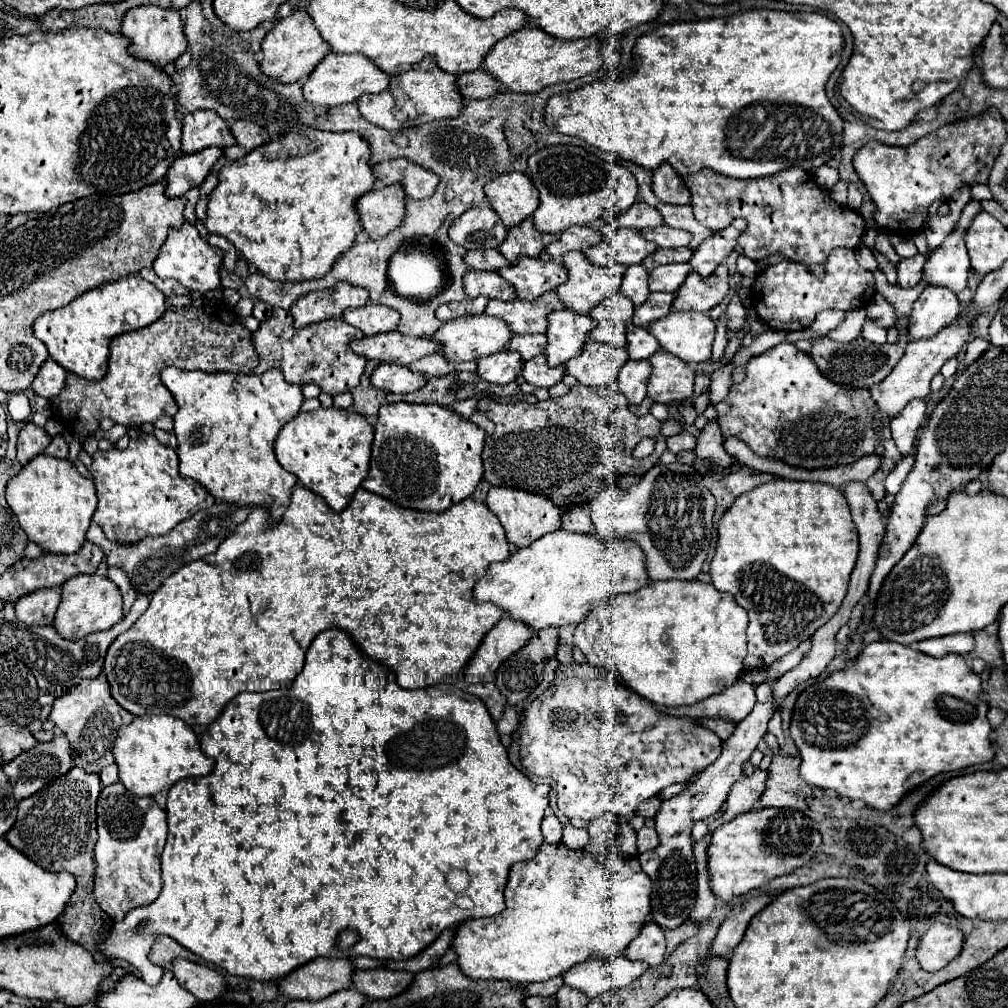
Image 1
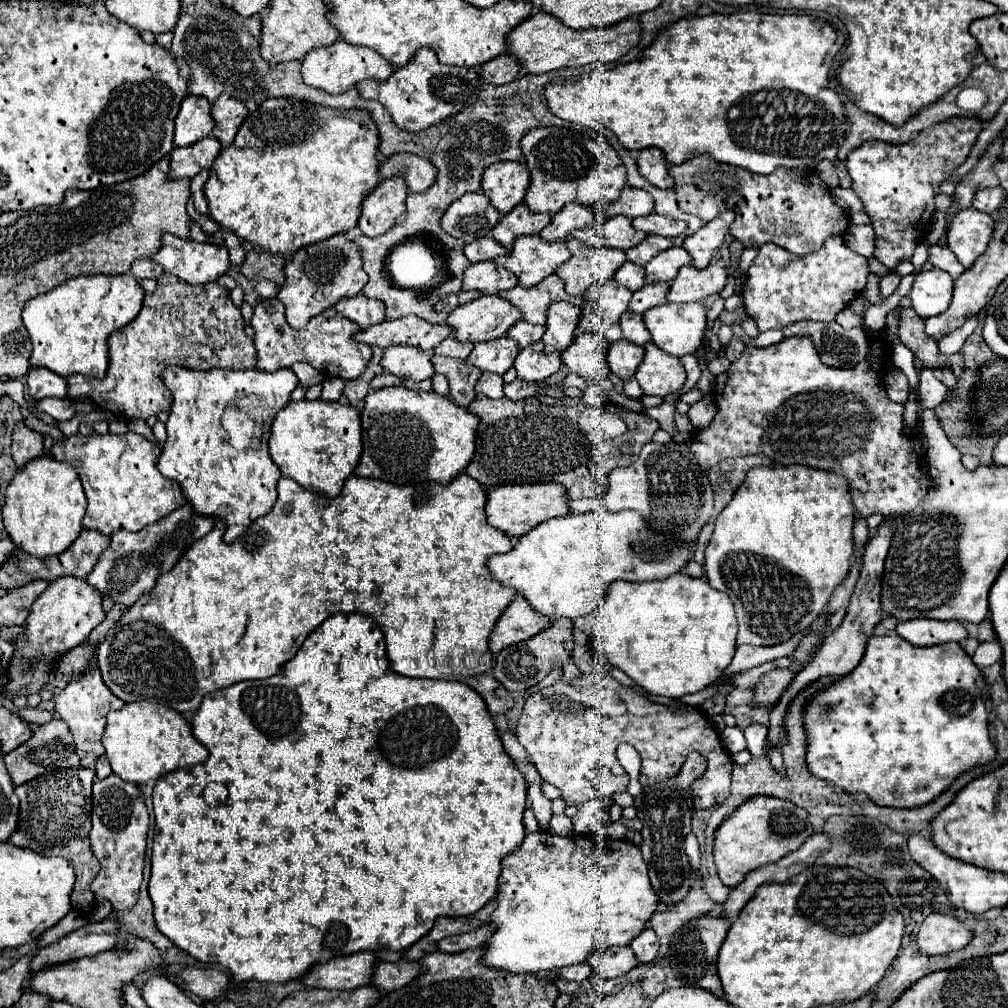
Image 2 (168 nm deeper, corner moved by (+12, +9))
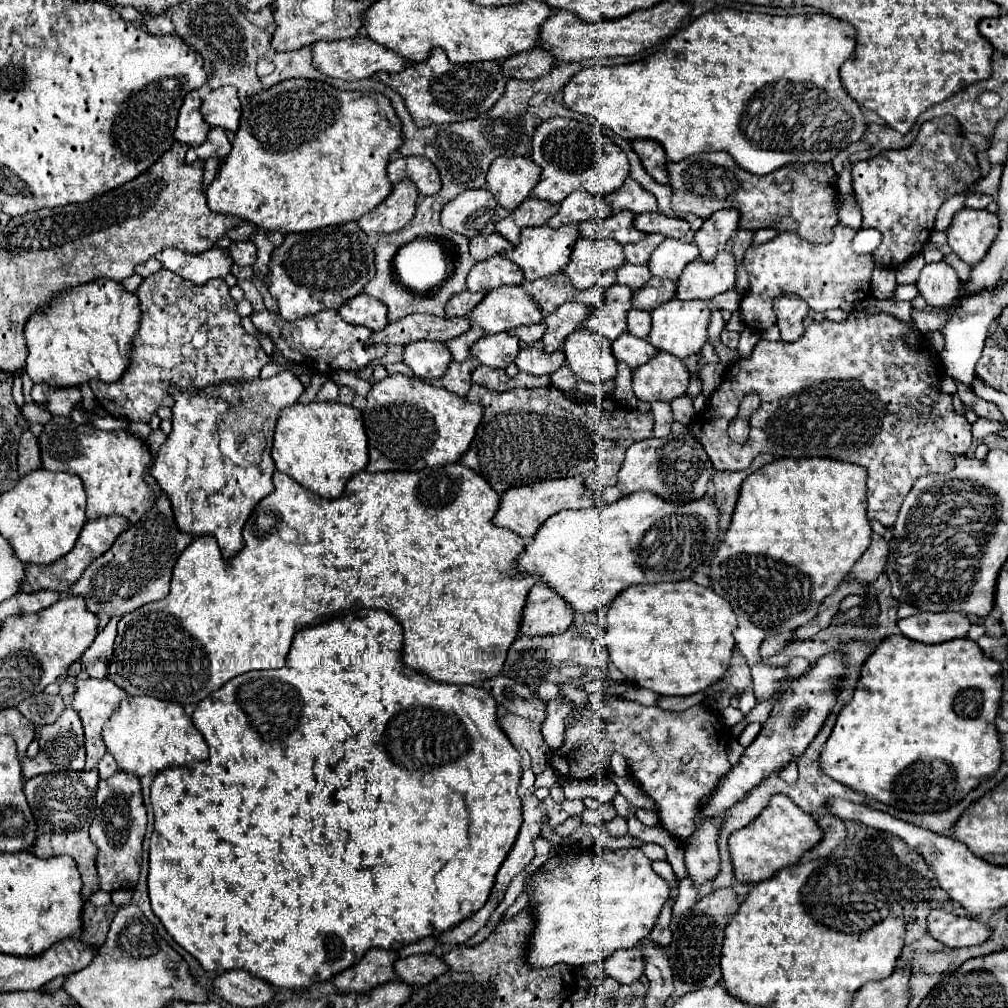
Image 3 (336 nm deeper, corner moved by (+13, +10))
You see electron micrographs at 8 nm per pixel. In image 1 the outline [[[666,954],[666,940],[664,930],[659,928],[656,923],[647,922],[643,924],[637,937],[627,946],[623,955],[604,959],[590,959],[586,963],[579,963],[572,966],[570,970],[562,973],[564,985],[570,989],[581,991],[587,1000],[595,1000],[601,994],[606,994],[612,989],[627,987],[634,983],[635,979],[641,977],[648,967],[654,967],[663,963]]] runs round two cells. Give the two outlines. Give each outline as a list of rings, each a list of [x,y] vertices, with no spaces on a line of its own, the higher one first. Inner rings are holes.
[[[653,922],[643,924],[639,934],[627,946],[623,955],[630,960],[648,963],[648,967],[663,963],[667,956],[664,930]]]
[[[624,955],[590,959],[562,973],[564,985],[581,991],[587,1000],[595,1000],[612,989],[627,987],[641,977],[648,963],[627,959]]]

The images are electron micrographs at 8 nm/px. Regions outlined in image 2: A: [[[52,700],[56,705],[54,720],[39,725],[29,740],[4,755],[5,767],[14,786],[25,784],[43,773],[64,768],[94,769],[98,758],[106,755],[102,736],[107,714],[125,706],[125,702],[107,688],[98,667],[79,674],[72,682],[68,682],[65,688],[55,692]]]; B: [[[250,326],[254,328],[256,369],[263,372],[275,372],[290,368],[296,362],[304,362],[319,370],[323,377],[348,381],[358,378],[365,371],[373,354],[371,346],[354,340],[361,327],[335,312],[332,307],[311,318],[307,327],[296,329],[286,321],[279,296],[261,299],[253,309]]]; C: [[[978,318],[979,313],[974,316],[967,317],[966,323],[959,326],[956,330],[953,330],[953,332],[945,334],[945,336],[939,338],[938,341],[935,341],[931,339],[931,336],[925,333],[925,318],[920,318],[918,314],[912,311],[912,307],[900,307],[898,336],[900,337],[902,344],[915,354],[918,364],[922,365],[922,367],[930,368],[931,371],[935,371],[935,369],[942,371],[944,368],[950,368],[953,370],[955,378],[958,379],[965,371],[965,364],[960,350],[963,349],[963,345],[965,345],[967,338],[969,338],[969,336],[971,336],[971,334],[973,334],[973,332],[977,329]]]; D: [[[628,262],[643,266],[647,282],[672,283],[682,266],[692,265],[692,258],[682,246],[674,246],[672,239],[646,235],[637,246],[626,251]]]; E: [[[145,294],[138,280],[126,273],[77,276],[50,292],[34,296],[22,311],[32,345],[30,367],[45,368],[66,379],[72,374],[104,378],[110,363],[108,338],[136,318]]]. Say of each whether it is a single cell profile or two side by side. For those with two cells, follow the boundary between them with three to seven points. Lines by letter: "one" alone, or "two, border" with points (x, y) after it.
A: two, border (56, 717), (59, 717), (70, 730), (80, 766)
B: one
C: two, border (937, 341), (936, 344), (941, 353), (959, 353)
D: two, border (673, 246), (671, 245), (660, 251), (643, 266)
E: one

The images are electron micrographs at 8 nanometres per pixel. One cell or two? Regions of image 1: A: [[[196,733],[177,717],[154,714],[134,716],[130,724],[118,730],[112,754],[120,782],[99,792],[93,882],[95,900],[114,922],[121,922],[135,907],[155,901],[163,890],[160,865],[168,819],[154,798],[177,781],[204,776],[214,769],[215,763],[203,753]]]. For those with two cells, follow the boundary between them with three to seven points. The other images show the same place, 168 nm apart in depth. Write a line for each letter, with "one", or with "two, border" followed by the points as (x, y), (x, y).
A: two, border (119, 782), (132, 794), (153, 798)

